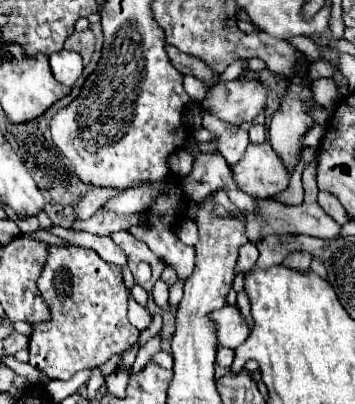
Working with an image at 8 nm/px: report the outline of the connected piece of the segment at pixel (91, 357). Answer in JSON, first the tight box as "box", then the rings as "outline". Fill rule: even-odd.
{"box":[30,246,140,380],"outline":[[[48,246],[48,262],[38,278],[38,290],[52,310],[48,322],[34,324],[34,334],[30,336],[30,364],[44,372],[52,380],[68,380],[78,370],[94,368],[108,362],[114,354],[128,350],[140,336],[140,332],[128,322],[126,306],[128,292],[122,282],[122,268],[104,262],[94,250],[82,246]]]}

